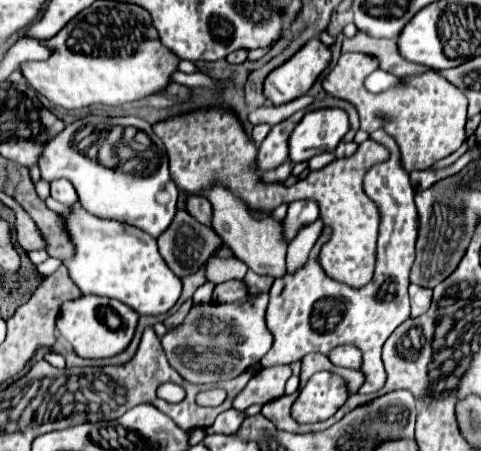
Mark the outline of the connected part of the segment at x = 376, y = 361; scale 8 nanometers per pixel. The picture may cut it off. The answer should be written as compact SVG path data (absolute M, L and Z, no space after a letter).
M375 130L369 134L371 140L383 144L389 150L389 160L371 166L363 178L363 190L377 204L381 222L377 238L377 262L373 280L361 288L351 288L325 274L319 266L317 256L321 246L327 242L331 232L321 232L319 240L309 252L307 262L293 274L277 278L269 290L267 306L267 328L273 336L273 346L261 358L261 366L293 364L309 352L329 354L333 346L353 344L363 352L361 372L365 374L363 394L371 394L385 382L385 370L381 362L381 348L391 332L409 318L409 270L413 264L413 250L417 238L417 208L413 206L413 194L409 174L401 170L397 142L385 132Z

